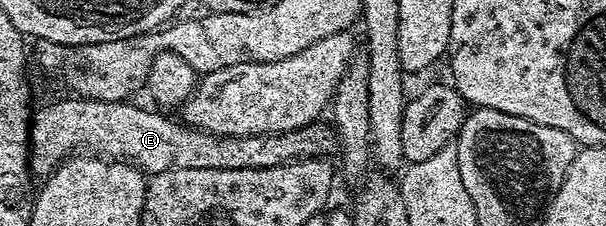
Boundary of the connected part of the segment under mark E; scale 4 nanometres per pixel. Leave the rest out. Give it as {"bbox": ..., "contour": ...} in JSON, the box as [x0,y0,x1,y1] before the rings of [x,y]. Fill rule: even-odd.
{"bbox":[29,95,333,179],"contour":[[[66,95],[60,101],[51,101],[44,109],[36,108],[31,121],[31,140],[29,142],[29,164],[31,172],[36,178],[46,179],[54,173],[58,165],[62,165],[68,157],[78,154],[80,151],[86,151],[88,154],[112,161],[121,161],[130,163],[143,170],[144,174],[150,175],[160,173],[161,171],[177,171],[178,169],[188,169],[189,167],[209,167],[210,169],[264,169],[265,167],[277,167],[285,165],[289,161],[298,161],[304,157],[323,157],[331,149],[331,141],[333,145],[333,129],[330,124],[316,123],[307,125],[304,129],[294,129],[289,133],[268,133],[267,135],[257,135],[256,137],[218,137],[212,133],[206,133],[203,129],[193,129],[186,123],[180,123],[178,120],[170,121],[168,114],[163,111],[156,111],[154,108],[142,109],[139,105],[131,105],[130,100],[126,101],[98,101],[97,99],[89,99],[88,97],[80,97],[75,95]]]}

